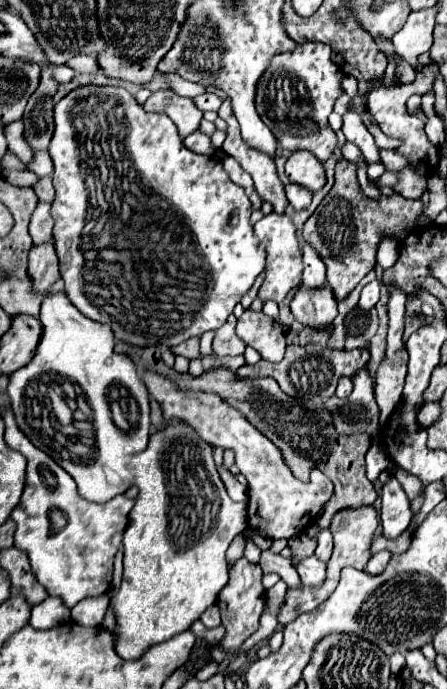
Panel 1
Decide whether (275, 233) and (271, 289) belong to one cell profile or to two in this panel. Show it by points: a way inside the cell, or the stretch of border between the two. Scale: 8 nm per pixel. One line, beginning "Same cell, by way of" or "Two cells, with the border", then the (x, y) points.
Same cell, by way of (285, 270)

